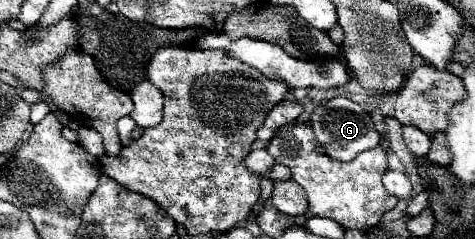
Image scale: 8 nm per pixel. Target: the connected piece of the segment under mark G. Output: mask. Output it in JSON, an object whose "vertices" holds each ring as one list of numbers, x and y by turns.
{"vertices":[[341,96,329,100,327,104,317,106,311,114,311,126,313,126,315,138,323,146,325,154,335,160,341,160,341,162,349,162,359,152,371,150,371,148,379,146,379,142,381,142,381,134,377,132,371,116,359,104,355,104,347,98,341,98]]}

